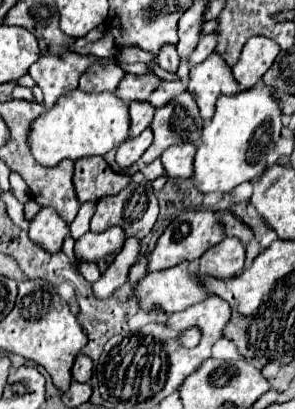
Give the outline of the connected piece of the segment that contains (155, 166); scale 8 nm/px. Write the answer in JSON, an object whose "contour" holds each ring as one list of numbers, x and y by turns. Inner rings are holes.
{"contour":[[155,160,151,164,139,164,139,172,147,178,147,180,155,180,159,176,165,176,165,168,161,164,161,160]]}

